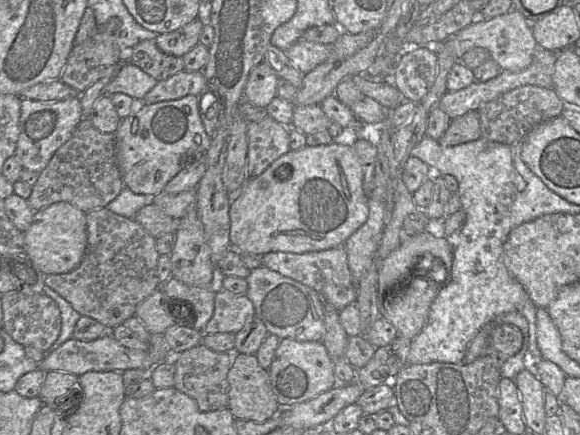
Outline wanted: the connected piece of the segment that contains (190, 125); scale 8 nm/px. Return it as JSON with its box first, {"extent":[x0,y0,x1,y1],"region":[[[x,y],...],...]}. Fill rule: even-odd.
{"extent":[115,95,211,195],"region":[[[196,95],[152,104],[140,103],[134,115],[122,118],[115,137],[117,163],[124,186],[143,195],[162,192],[181,169],[206,153],[211,142],[200,117]]]}

